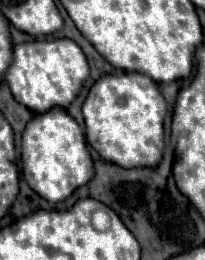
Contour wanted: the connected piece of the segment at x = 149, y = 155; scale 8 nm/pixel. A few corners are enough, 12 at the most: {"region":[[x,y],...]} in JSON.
{"region":[[139,72],[103,74],[87,142],[121,168],[157,166],[167,104]]}

